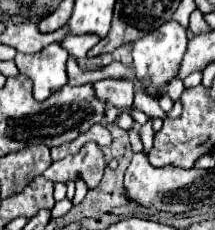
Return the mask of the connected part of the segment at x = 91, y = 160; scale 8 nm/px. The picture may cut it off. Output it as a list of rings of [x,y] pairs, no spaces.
[[[88,142],[78,154],[66,156],[64,160],[54,162],[44,176],[52,182],[68,182],[78,176],[86,180],[88,188],[94,188],[102,178],[102,150],[96,142]]]

